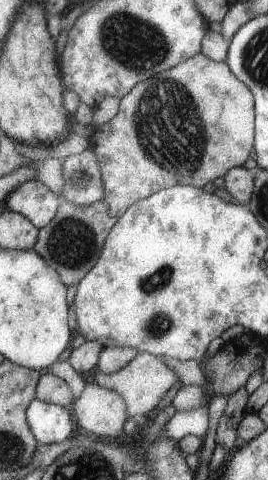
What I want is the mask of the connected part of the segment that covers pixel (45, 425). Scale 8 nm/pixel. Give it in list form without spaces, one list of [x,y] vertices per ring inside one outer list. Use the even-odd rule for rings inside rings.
[[[34,399],[28,408],[30,428],[42,444],[56,444],[66,440],[72,432],[74,417],[71,409]]]

